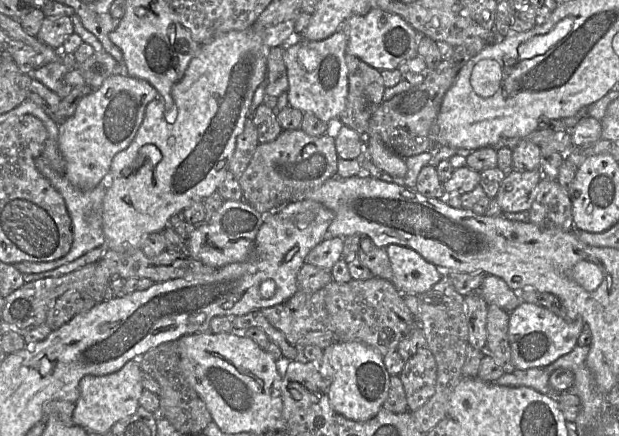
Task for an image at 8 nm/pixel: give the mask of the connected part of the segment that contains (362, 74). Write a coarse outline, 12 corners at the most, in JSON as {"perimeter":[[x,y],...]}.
{"perimeter":[[346,54],[348,94],[338,119],[362,135],[383,101],[381,72]]}

